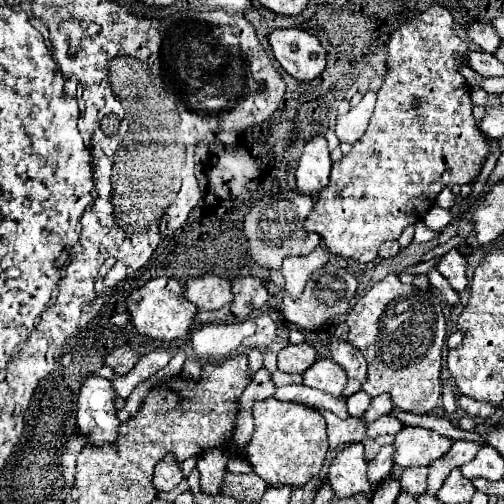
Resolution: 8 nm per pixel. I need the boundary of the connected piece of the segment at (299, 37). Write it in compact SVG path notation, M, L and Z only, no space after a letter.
M274 30L270 46L280 66L298 82L312 82L326 70L326 52L320 40L306 30Z

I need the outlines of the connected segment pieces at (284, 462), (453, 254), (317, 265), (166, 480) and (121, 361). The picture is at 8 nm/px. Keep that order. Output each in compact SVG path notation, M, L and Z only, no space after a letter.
M274 398L254 404L254 436L238 456L246 458L256 474L260 474L270 486L300 488L312 478L318 478L328 452L326 422L310 406L298 402L280 402Z
M450 250L448 254L442 256L440 264L438 264L438 272L452 284L452 288L456 292L462 292L468 284L466 278L466 260L458 250Z
M318 246L316 250L312 250L312 254L308 256L292 256L292 258L286 258L284 264L282 264L282 276L286 278L286 294L292 298L292 300L298 300L300 294L304 292L306 288L306 282L310 280L310 276L320 270L324 264L328 262L328 252Z
M166 454L164 460L154 468L154 488L162 492L174 490L184 480L180 462L172 454Z
M122 344L116 350L112 350L112 354L106 358L106 366L114 368L116 374L128 374L130 368L138 362L138 352L132 352L130 346Z

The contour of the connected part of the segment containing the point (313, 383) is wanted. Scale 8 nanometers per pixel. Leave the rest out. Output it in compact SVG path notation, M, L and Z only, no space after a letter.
M318 358L304 374L304 384L310 388L324 390L326 394L340 398L342 390L346 388L346 374L344 370L330 358Z

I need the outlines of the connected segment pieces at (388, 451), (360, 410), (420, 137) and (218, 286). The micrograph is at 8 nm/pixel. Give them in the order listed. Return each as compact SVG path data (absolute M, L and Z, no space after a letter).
M384 446L378 456L368 462L368 482L372 486L380 484L380 480L384 480L388 474L390 474L390 468L392 468L392 446Z
M356 392L354 396L348 398L348 414L350 416L364 416L364 412L368 410L372 398L366 392Z
M438 4L426 8L390 36L386 56L388 72L376 92L376 106L368 130L352 150L344 154L342 162L332 166L330 184L316 196L314 212L310 212L304 222L306 232L316 232L324 238L328 252L348 258L360 250L360 262L374 260L382 242L396 240L406 226L424 218L442 188L468 184L480 172L488 146L484 144L484 136L476 130L470 88L460 74L460 66L468 66L468 52L468 44L454 30L452 12Z
M204 274L202 278L196 278L186 284L184 294L200 310L218 310L224 304L232 304L234 296L230 288L232 286L228 280L214 274Z

